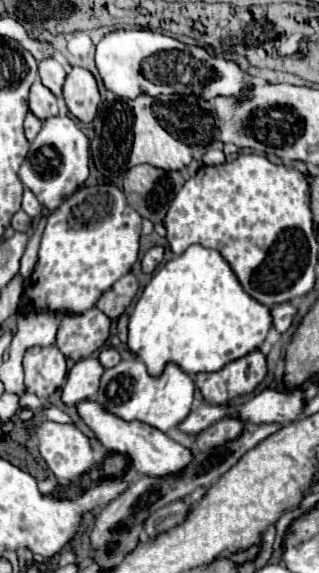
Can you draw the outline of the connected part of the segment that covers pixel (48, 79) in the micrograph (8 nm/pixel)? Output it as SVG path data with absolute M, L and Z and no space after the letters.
M46 59L46 61L38 63L38 75L40 75L42 83L60 99L62 97L62 83L66 77L64 67L56 59Z

